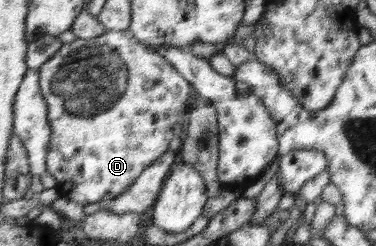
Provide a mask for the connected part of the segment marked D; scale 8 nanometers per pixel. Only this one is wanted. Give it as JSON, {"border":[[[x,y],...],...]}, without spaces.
{"border":[[[129,29],[108,30],[98,38],[77,38],[70,44],[63,44],[59,51],[53,53],[52,57],[49,57],[48,61],[39,67],[39,88],[44,99],[47,100],[47,118],[51,127],[47,171],[58,182],[55,189],[60,193],[60,197],[66,197],[66,199],[76,201],[76,203],[84,206],[97,201],[105,204],[108,200],[116,198],[120,193],[124,193],[124,191],[132,186],[140,173],[168,150],[170,140],[175,136],[173,125],[178,121],[185,122],[190,110],[191,101],[194,98],[191,83],[188,83],[188,80],[184,79],[165,57],[150,49],[150,47],[140,44]]]}

